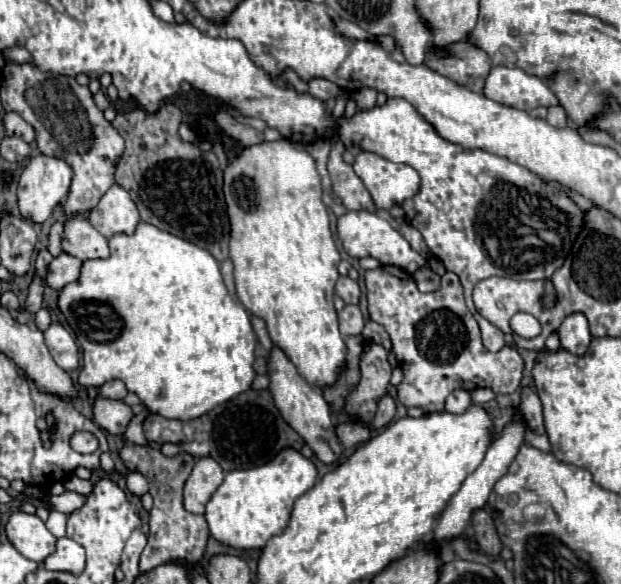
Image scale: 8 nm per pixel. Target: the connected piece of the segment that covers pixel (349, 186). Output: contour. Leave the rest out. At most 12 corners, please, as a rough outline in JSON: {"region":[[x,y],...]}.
{"region":[[332,138],[328,174],[334,196],[348,210],[374,212],[366,186],[342,160],[344,144]]}

